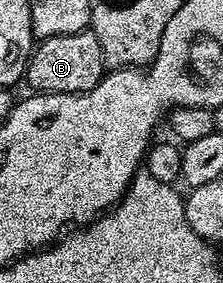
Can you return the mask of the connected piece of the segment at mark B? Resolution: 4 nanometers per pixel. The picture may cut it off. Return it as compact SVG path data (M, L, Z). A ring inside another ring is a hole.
M89 31L76 35L56 35L55 37L43 37L34 46L34 52L30 54L30 62L26 64L25 84L31 85L34 93L83 93L92 91L102 81L104 76L104 58L102 48L96 39L96 35Z

